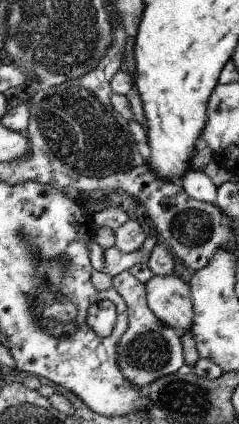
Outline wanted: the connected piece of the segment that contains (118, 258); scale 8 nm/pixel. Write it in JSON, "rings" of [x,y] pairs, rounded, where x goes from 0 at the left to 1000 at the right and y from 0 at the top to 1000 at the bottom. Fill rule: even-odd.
{"rings":[[[623,554],[582,590],[540,599],[515,599],[481,583],[439,587],[431,592],[431,606],[439,606],[435,644],[481,656],[490,649],[540,639],[569,623],[619,620],[632,592],[661,573],[665,564],[657,559]]]}

